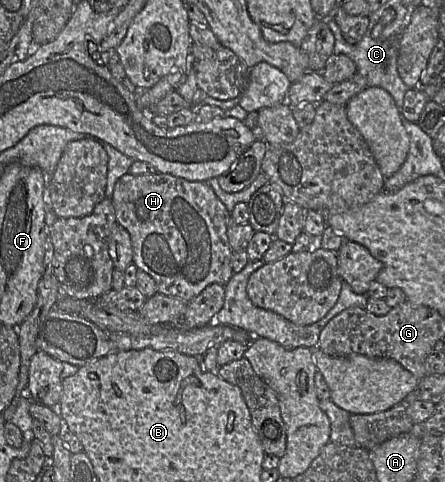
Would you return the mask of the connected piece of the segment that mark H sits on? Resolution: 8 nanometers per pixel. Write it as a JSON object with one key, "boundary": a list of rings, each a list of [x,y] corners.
{"boundary":[[[167,173],[151,175],[131,175],[125,174],[115,185],[112,195],[112,202],[115,209],[117,223],[123,226],[130,234],[133,247],[133,263],[139,270],[149,274],[156,282],[158,293],[179,298],[185,302],[190,302],[197,297],[207,286],[218,283],[225,286],[233,275],[232,256],[233,251],[227,236],[228,220],[230,213],[226,206],[216,196],[213,189],[206,181],[188,181],[181,177],[176,177]]]}

